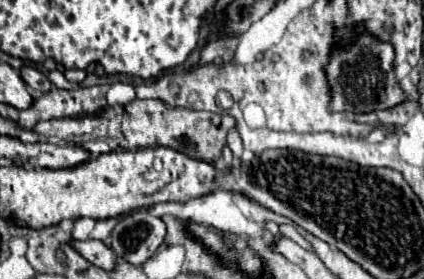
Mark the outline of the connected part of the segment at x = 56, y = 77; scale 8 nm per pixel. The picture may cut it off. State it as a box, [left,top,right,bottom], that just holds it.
[47,69,73,89]

